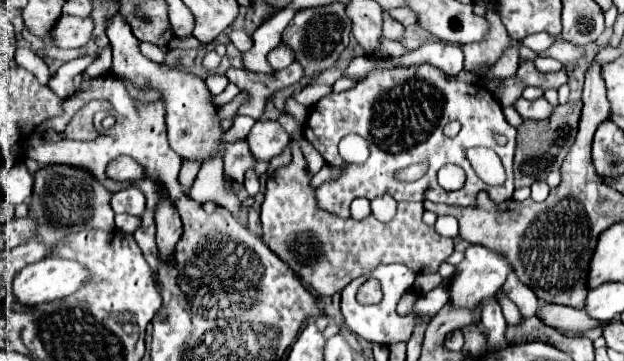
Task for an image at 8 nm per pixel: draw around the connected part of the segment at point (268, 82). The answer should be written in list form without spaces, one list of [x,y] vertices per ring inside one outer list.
[[[292,62],[288,68],[278,70],[274,74],[256,74],[250,72],[246,68],[228,68],[226,70],[226,78],[230,82],[234,82],[240,90],[250,92],[250,102],[239,108],[237,115],[252,116],[256,122],[264,118],[264,108],[266,102],[282,88],[292,86],[296,82],[300,82],[302,78],[302,66],[298,66],[298,62]]]

